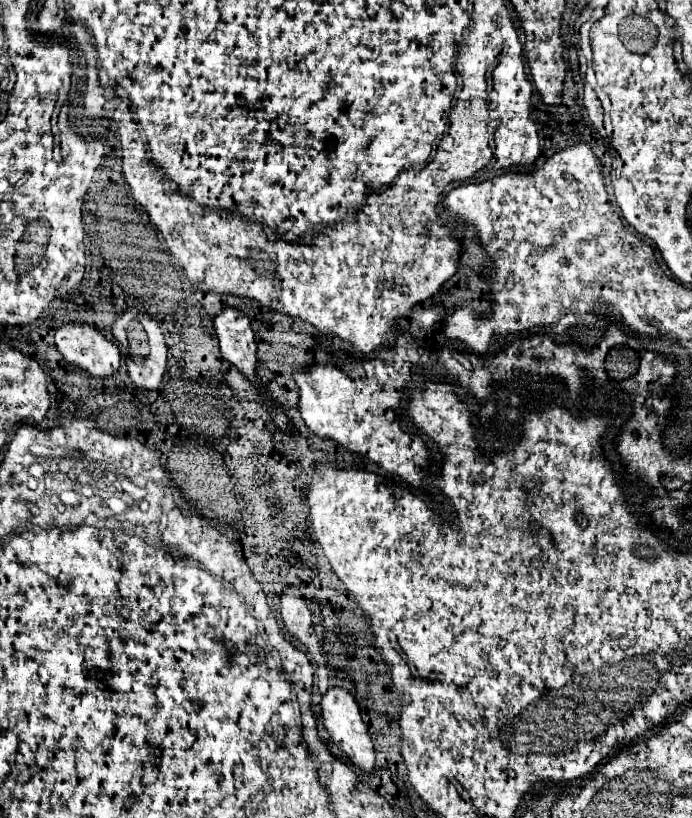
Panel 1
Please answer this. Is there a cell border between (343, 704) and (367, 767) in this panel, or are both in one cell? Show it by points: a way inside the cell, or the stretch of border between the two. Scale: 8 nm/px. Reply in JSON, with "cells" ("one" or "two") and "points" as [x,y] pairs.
{"cells":"one","points":[[354,743]]}

